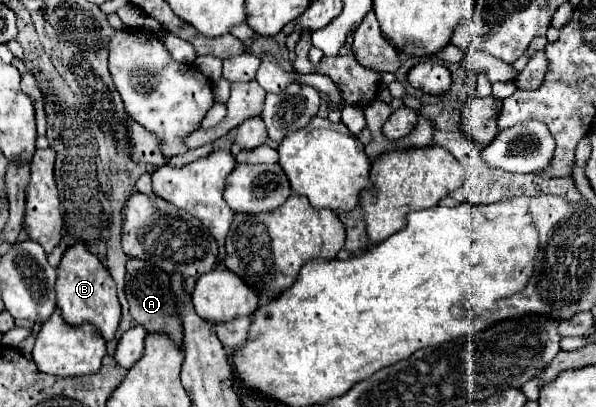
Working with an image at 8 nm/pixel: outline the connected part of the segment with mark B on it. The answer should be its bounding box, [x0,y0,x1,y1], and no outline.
[57,246,121,340]

